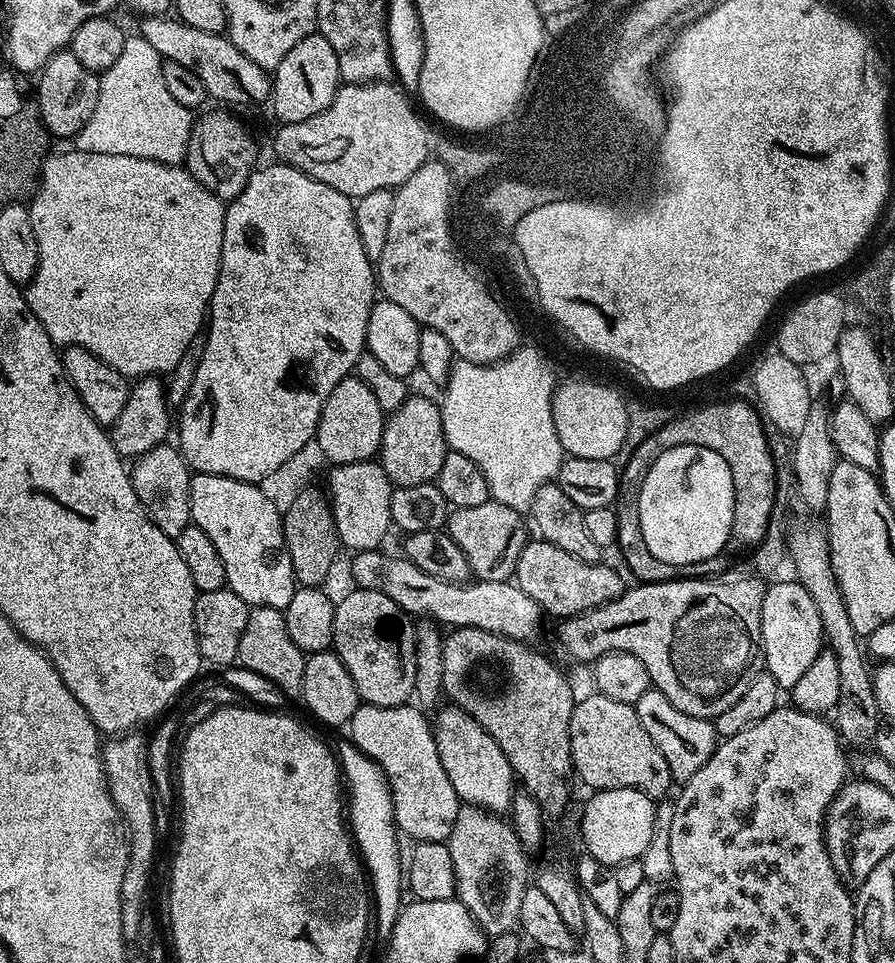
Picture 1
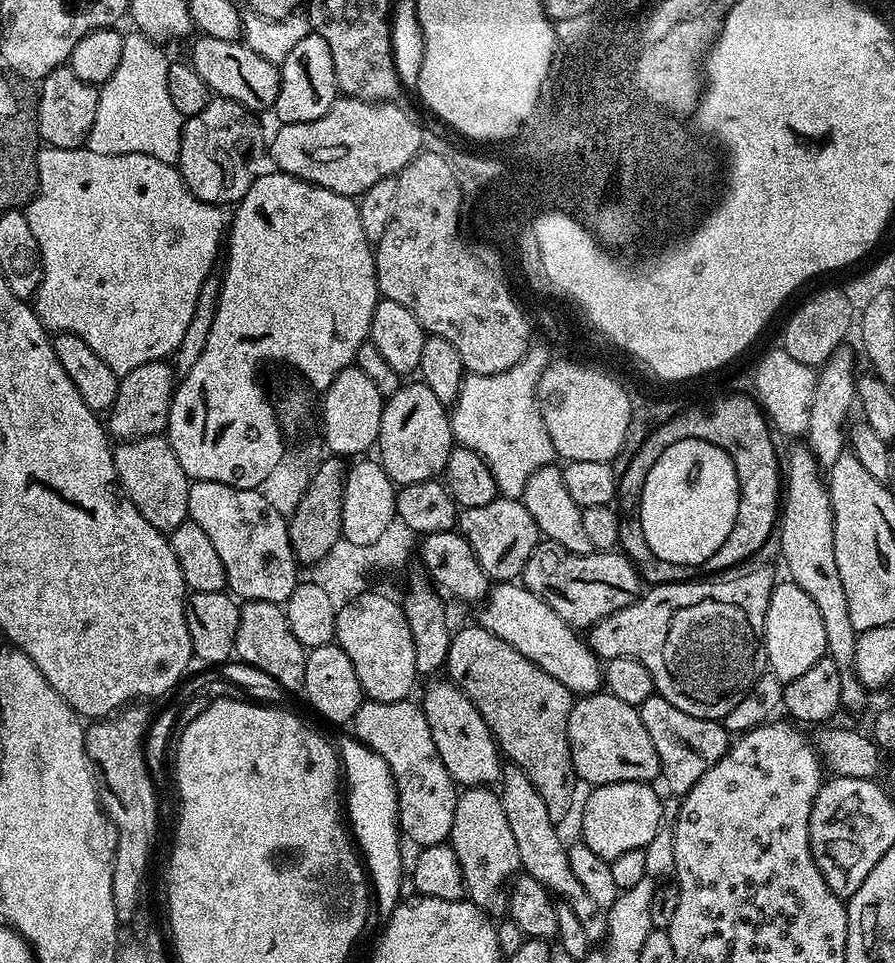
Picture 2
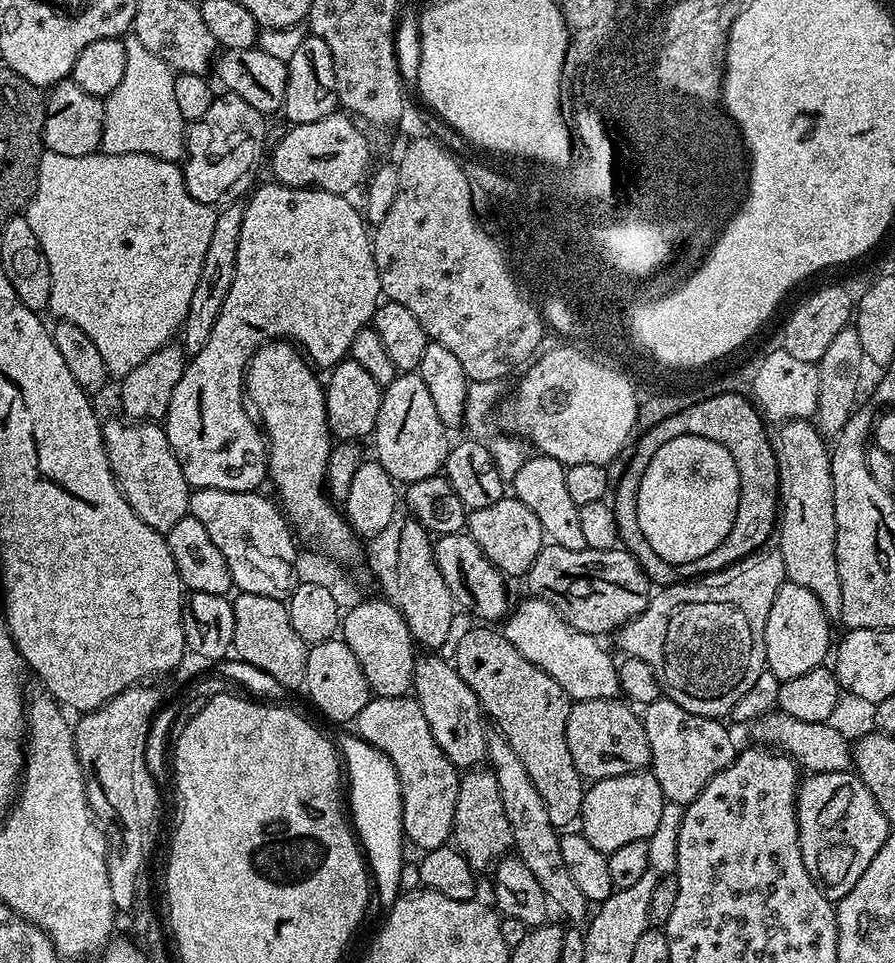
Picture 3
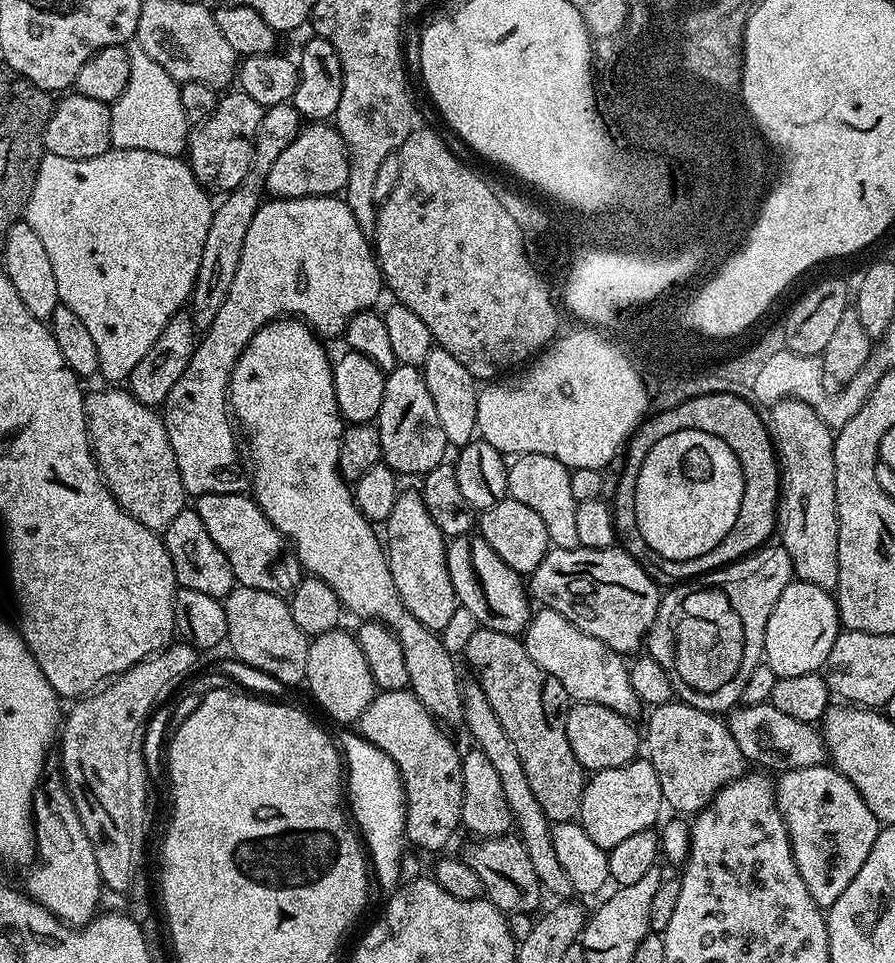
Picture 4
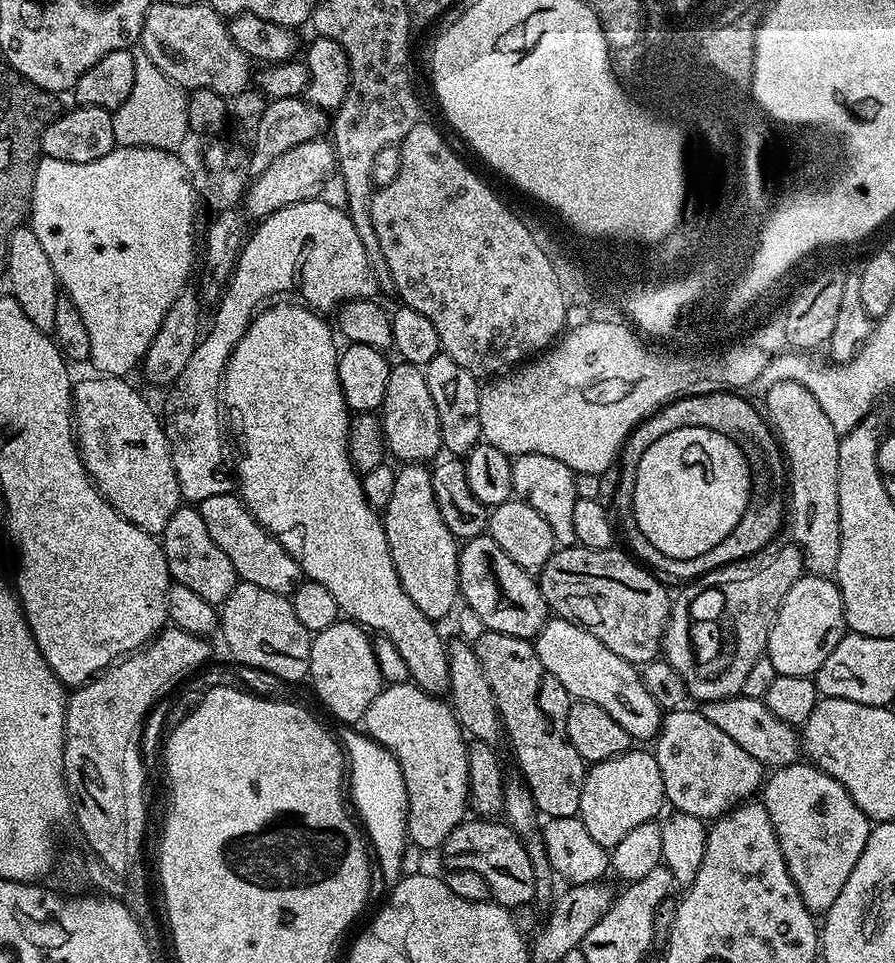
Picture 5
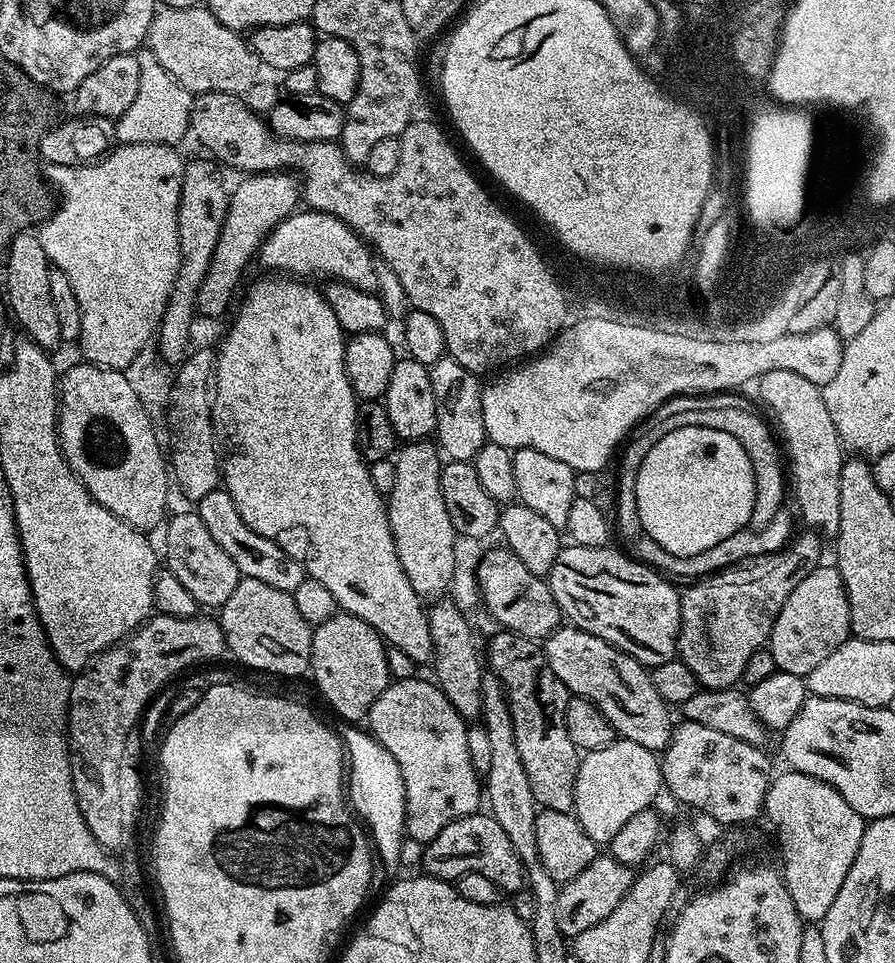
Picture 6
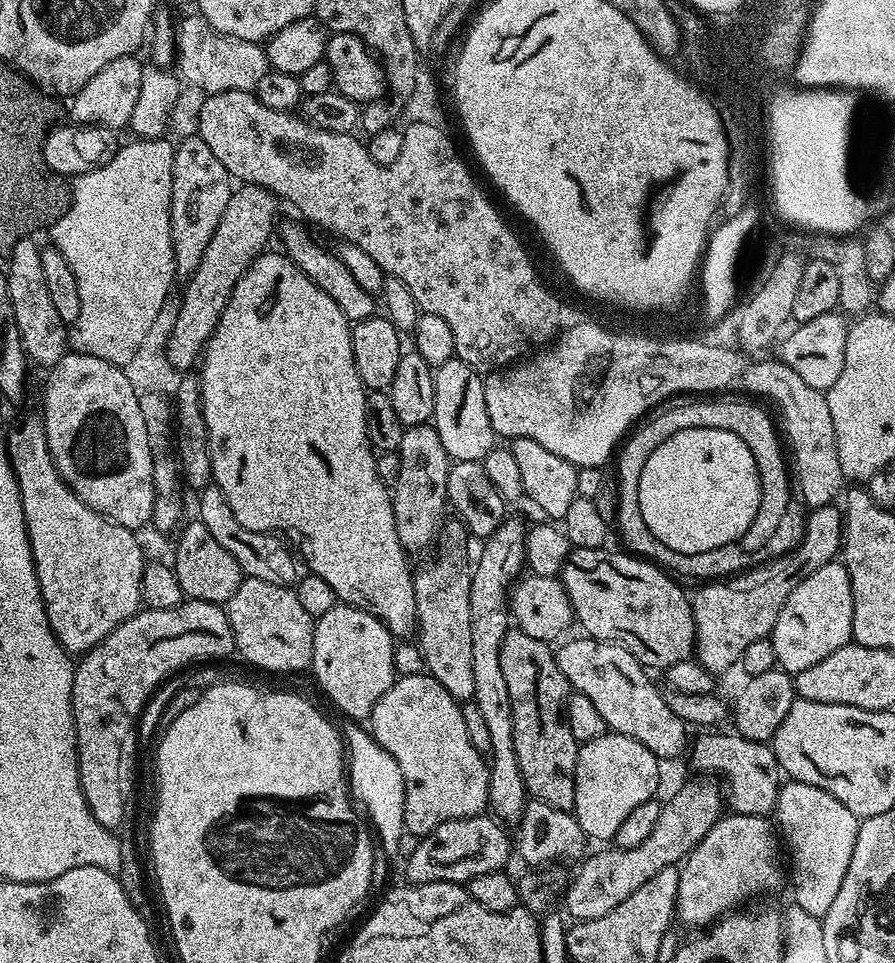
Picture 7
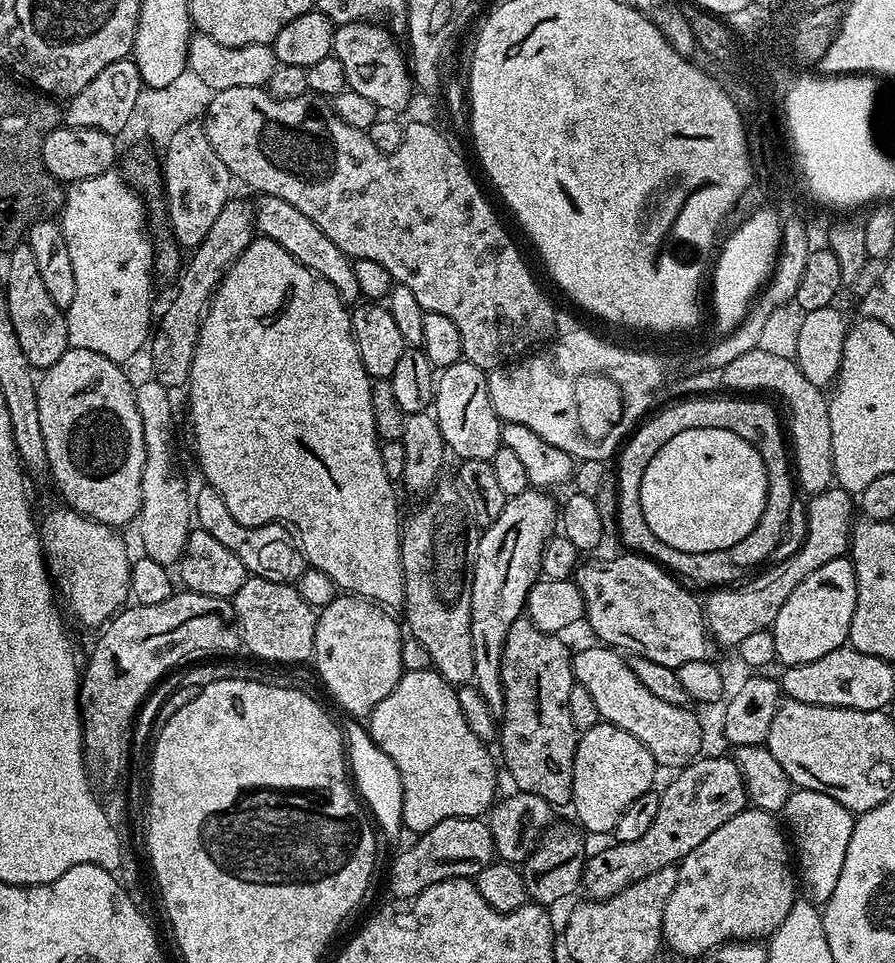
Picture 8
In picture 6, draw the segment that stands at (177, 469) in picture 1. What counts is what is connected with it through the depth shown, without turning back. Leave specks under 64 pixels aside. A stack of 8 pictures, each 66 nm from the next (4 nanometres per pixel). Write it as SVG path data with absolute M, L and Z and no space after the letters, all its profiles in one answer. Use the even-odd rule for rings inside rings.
M79 362L73 368L63 369L62 375L58 380L58 435L60 437L60 449L66 458L66 462L70 466L70 470L74 470L74 474L82 482L82 486L86 486L86 490L93 498L102 506L106 506L106 510L110 510L110 514L114 514L118 518L122 518L122 522L129 524L131 528L139 528L141 530L149 530L148 528L159 529L165 523L166 515L164 511L168 508L168 484L170 488L170 468L166 463L166 452L160 449L160 440L156 437L156 432L152 429L153 417L144 408L142 402L138 400L134 394L133 388L126 382L123 371L114 368L99 368L96 364L87 362Z

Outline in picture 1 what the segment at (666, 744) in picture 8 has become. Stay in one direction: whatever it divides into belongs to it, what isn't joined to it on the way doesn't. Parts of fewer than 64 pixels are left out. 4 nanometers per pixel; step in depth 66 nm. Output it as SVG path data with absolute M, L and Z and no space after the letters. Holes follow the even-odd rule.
M384 550L357 552L352 560L352 584L357 588L378 590L390 598L406 614L416 618L431 618L437 625L452 624L453 629L477 628L505 636L511 640L532 642L540 632L542 610L530 594L523 592L512 580L486 582L476 580L451 584L442 578L434 578L403 555L387 556ZM413 612L413 613L412 613ZM416 615L416 616L415 616ZM433 616L433 617L432 617Z

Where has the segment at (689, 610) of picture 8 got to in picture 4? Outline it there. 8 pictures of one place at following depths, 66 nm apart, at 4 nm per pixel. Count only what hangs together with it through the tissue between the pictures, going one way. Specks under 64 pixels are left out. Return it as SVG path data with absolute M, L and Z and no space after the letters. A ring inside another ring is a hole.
M620 546L602 550L549 547L542 562L538 562L538 570L530 574L531 599L562 614L562 618L598 638L607 648L621 654L639 653L656 621L662 592L648 577L644 569L647 567L624 552Z

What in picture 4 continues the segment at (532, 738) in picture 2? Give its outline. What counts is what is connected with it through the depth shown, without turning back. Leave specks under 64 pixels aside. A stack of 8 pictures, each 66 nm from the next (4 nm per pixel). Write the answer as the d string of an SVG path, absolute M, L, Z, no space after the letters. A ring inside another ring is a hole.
M477 627L475 631L469 634L464 644L464 656L472 667L471 675L482 686L486 698L490 698L490 706L494 706L494 714L498 714L498 722L502 722L506 738L510 738L510 742L514 742L514 750L518 750L518 759L522 761L522 770L526 770L534 798L538 798L538 806L542 806L546 818L553 825L575 821L582 806L586 769L580 765L578 758L574 758L574 750L570 750L570 742L566 738L566 711L552 712L562 701L561 689L552 682L544 688L544 671L534 662L534 658L530 658L530 654L526 654L523 639L489 628Z

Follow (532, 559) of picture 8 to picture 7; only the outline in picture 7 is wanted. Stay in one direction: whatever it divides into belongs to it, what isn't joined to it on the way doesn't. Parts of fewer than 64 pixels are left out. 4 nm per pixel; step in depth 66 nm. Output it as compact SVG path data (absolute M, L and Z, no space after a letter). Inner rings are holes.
M512 518L505 519L504 523L498 526L496 533L483 541L484 549L480 552L480 561L477 564L475 561L472 568L472 585L470 586L470 654L474 665L472 700L478 706L478 711L482 713L486 727L490 729L492 750L488 769L488 808L491 815L501 822L519 821L524 812L524 806L530 799L522 778L522 770L518 770L518 754L514 754L514 706L510 702L510 690L507 688L506 678L502 674L502 658L500 657L502 638L506 638L510 627L510 609L508 606L510 589L526 568L524 559L525 535L526 524L520 520L512 520Z

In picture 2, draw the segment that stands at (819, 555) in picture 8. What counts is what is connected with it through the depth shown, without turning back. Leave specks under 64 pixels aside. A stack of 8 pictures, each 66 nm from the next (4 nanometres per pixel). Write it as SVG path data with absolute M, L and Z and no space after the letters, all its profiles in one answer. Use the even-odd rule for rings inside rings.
M752 568L749 572L742 573L741 576L730 577L729 580L720 580L724 578L708 579L712 580L696 580L693 584L665 582L649 587L630 606L626 606L614 614L602 618L597 624L593 624L591 628L587 629L586 639L589 648L601 661L607 662L619 656L629 656L642 662L642 666L646 666L646 670L650 670L650 678L656 683L656 692L662 698L666 698L666 702L670 702L670 706L678 706L678 710L682 710L686 714L694 714L694 718L723 721L724 716L730 714L730 710L734 710L734 706L738 706L738 702L742 702L742 698L754 686L754 682L766 671L768 655L764 649L764 619L770 602L770 594L774 587L774 579L772 580L772 572L768 568Z

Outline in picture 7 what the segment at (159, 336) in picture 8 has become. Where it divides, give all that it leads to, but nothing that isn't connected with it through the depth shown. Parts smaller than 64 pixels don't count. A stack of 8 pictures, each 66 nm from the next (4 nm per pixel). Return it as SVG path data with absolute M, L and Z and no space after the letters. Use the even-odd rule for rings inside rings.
M241 183L233 191L226 211L222 213L222 222L218 222L218 230L214 230L210 242L206 242L198 270L187 277L185 284L188 285L184 288L184 298L179 301L177 320L166 342L166 358L183 374L191 373L197 367L205 344L218 326L218 318L222 318L222 310L226 310L230 302L234 286L238 286L238 278L242 278L242 274L250 270L252 263L269 247L268 239L271 236L273 239L278 224L276 204L277 197L257 184Z

